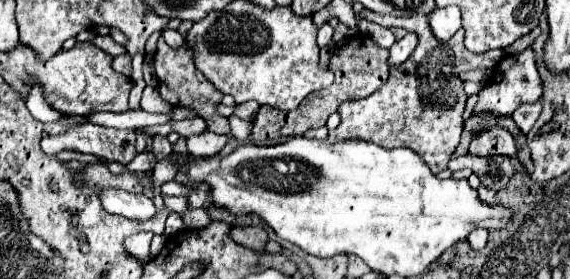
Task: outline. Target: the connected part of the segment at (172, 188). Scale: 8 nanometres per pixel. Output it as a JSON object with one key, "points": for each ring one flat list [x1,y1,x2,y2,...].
{"points":[[174,181,165,182,162,187,162,194,164,196,189,196,193,189,185,185,178,184]]}

